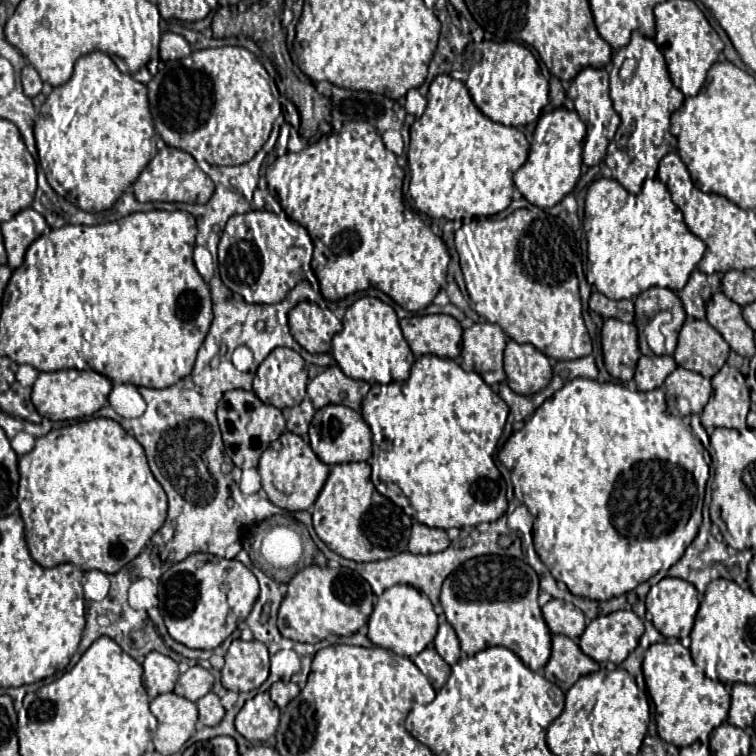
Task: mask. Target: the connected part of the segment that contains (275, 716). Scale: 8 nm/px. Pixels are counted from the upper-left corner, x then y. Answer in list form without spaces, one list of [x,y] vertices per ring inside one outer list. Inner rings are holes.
[[[260,692],[250,698],[236,716],[236,730],[250,742],[264,742],[274,736],[278,728],[280,712],[270,700],[268,692]]]

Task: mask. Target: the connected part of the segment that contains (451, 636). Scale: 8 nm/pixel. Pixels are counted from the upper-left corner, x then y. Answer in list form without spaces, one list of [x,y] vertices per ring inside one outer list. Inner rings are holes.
[[[448,622],[440,624],[438,634],[436,634],[436,638],[434,638],[434,648],[438,650],[438,654],[440,654],[450,666],[454,666],[454,664],[458,662],[458,658],[460,658],[460,642],[458,642],[458,636],[456,636],[454,628],[452,628]]]

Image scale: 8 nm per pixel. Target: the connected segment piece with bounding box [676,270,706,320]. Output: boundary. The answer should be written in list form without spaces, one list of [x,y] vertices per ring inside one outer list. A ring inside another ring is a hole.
[[[694,270],[694,272],[690,274],[688,284],[686,284],[682,290],[676,292],[678,298],[682,300],[682,306],[684,306],[686,314],[692,316],[692,318],[698,318],[698,320],[702,320],[702,318],[706,316],[704,300],[700,298],[700,288],[702,288],[704,280],[706,280],[706,274],[702,274],[700,270]]]

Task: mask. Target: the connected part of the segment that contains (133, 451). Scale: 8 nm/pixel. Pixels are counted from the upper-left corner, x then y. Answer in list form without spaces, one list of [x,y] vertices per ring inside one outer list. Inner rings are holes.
[[[92,418],[50,430],[46,436],[38,438],[34,450],[26,454],[26,472],[24,458],[18,460],[18,466],[18,502],[28,550],[44,568],[70,562],[82,570],[114,574],[140,554],[166,520],[166,494],[152,476],[142,446],[114,420]]]

